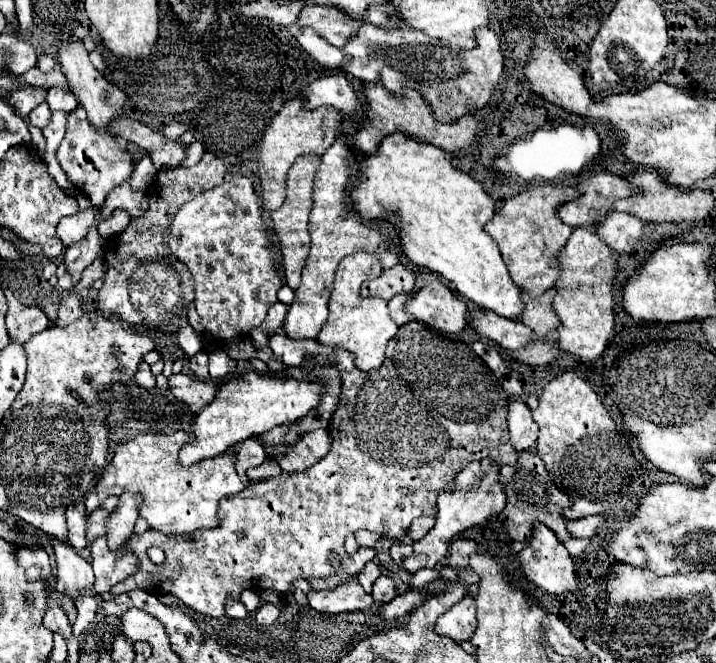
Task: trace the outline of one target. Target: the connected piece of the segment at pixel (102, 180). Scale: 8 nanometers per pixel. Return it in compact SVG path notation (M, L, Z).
M82 107L68 113L66 135L56 151L56 159L58 159L60 167L64 169L64 173L68 175L68 179L74 183L74 187L92 199L94 207L100 207L104 203L106 195L114 187L118 187L122 181L126 181L132 173L132 155L128 151L118 149L116 137L96 131L88 123L86 111Z

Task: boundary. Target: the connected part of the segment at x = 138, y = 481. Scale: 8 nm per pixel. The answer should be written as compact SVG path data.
M176 431L172 435L146 433L138 435L132 441L118 445L110 465L104 469L100 481L94 491L86 497L86 511L92 513L98 509L106 497L122 495L122 491L140 491L144 495L144 503L140 507L140 517L148 519L150 527L166 533L166 535L184 535L196 529L212 529L220 525L218 519L218 503L226 495L240 493L248 487L236 473L236 457L220 455L212 459L204 459L190 467L178 463L178 453L184 443L192 439L186 431Z

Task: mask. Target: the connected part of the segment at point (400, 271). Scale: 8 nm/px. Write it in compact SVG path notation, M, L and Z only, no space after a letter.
M402 263L396 267L384 269L380 277L370 279L368 283L362 285L362 295L370 297L382 297L382 299L392 299L394 295L402 291L412 291L416 285L416 275Z

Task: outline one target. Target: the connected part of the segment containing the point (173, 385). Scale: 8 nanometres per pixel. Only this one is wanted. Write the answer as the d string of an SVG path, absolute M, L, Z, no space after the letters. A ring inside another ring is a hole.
M172 375L170 379L170 391L184 403L188 403L192 407L192 411L200 411L204 409L208 403L212 403L212 397L218 391L218 385L214 381L202 381L198 377L192 375Z

